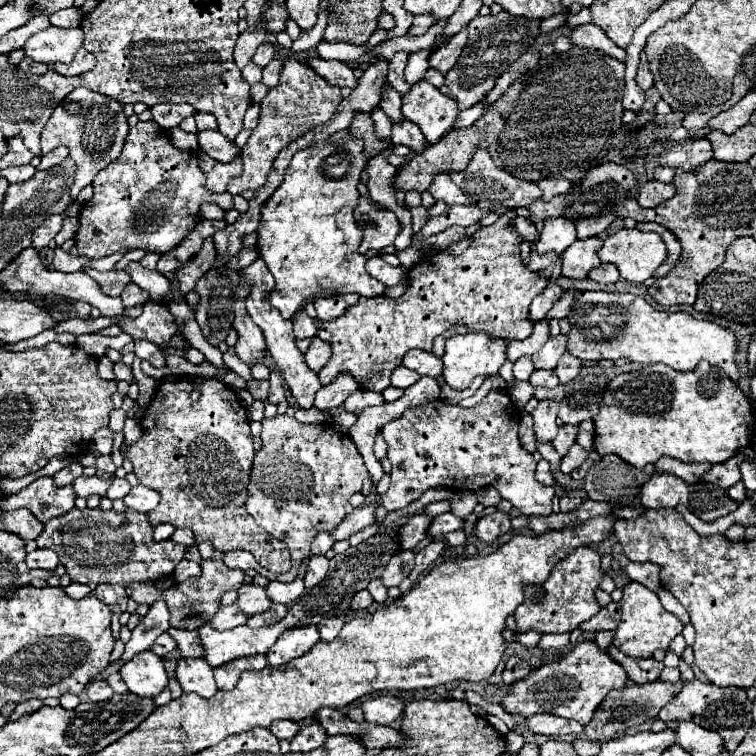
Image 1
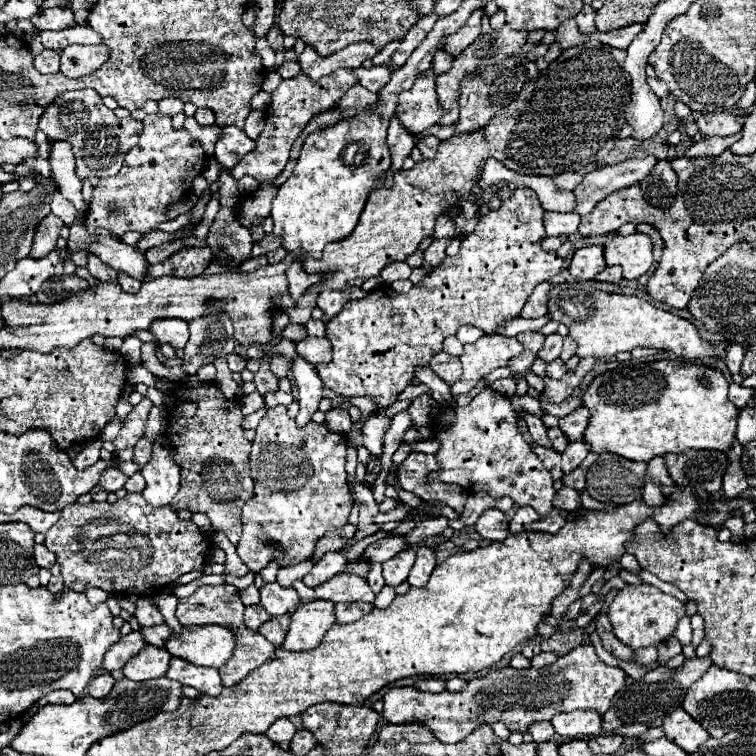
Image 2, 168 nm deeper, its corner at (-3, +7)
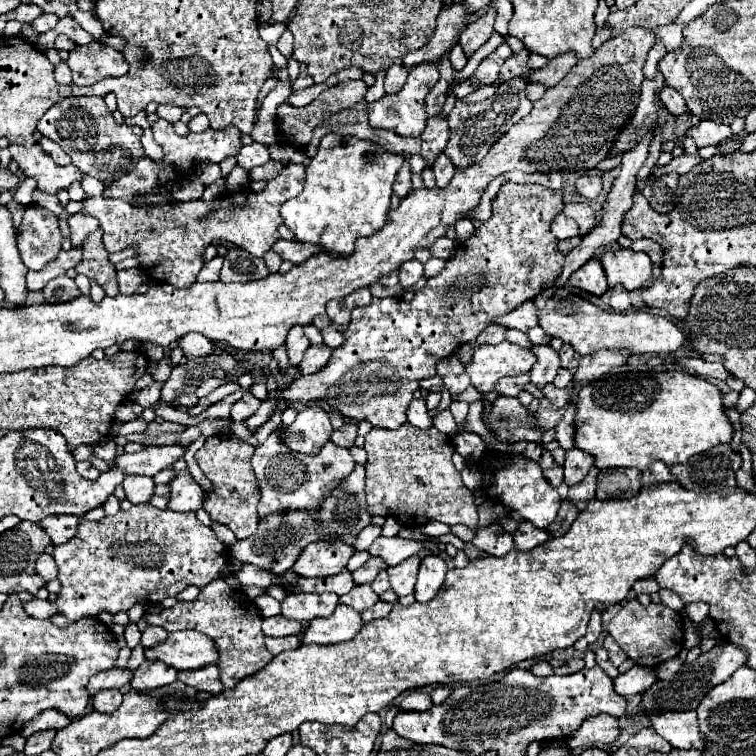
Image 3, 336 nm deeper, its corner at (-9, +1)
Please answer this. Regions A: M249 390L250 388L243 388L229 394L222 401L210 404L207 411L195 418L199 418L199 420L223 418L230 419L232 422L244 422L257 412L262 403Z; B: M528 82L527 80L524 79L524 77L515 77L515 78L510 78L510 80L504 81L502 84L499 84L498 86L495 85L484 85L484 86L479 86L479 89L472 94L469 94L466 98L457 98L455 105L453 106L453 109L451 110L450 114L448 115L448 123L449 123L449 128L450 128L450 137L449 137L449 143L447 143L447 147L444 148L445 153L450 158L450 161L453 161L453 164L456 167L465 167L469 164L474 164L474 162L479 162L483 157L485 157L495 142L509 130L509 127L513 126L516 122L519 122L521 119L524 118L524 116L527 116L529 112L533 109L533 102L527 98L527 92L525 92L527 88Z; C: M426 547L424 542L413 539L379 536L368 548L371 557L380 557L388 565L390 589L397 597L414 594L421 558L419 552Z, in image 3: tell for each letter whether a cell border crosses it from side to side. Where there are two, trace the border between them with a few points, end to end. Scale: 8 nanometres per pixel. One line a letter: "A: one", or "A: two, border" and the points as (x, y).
A: two, border (249, 393), (246, 393), (231, 407), (229, 410), (230, 418)
B: two, border (496, 86), (490, 96), (480, 101), (468, 102), (463, 99)
C: two, border (417, 555), (411, 555), (403, 561), (388, 567)

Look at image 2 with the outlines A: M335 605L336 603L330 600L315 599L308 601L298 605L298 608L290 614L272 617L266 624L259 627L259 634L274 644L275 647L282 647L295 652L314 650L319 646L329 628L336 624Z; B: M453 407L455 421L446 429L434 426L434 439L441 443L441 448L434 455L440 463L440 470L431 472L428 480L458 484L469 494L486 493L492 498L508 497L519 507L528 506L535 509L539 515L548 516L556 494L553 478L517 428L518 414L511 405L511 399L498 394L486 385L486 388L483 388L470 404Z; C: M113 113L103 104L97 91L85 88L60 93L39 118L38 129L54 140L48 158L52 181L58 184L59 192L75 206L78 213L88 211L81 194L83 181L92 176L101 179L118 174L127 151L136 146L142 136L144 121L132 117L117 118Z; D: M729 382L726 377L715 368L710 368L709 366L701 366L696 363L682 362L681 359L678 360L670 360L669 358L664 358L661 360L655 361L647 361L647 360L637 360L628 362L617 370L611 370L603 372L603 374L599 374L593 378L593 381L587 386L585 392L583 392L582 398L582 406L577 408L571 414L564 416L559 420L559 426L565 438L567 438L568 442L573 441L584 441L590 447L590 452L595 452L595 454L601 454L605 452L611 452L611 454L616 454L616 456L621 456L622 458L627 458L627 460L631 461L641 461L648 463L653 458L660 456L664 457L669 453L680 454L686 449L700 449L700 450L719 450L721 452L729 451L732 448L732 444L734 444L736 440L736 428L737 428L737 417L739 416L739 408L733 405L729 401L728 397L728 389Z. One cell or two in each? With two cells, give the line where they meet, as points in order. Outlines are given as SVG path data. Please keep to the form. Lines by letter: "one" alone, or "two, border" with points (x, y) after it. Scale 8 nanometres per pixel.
A: two, border (290, 614), (287, 630), (282, 646)
B: one
C: two, border (54, 141), (65, 140), (71, 146), (75, 161), (75, 174), (82, 181)
D: two, border (582, 406), (589, 412), (588, 423), (582, 432), (583, 440)

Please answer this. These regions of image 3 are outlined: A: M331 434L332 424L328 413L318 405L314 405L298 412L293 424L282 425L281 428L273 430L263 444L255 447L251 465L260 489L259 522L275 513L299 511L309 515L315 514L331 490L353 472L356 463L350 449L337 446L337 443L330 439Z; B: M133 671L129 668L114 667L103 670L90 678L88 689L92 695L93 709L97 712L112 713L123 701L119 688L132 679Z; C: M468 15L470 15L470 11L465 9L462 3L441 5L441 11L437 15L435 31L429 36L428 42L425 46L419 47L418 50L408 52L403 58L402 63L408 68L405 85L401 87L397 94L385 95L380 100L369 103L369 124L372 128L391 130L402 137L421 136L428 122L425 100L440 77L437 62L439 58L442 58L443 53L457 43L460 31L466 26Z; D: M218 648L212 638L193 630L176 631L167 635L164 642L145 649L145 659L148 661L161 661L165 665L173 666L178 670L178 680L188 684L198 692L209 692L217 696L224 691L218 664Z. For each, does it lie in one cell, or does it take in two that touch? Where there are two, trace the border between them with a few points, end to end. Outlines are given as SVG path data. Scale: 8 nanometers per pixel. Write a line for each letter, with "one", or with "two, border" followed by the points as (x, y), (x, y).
A: two, border (281, 428), (280, 437), (295, 452), (316, 453), (330, 439)
B: two, border (118, 689), (99, 689), (92, 695)
C: two, border (436, 63), (430, 60), (424, 61), (408, 69)
D: two, border (215, 665), (210, 664), (197, 669), (182, 669), (178, 671)

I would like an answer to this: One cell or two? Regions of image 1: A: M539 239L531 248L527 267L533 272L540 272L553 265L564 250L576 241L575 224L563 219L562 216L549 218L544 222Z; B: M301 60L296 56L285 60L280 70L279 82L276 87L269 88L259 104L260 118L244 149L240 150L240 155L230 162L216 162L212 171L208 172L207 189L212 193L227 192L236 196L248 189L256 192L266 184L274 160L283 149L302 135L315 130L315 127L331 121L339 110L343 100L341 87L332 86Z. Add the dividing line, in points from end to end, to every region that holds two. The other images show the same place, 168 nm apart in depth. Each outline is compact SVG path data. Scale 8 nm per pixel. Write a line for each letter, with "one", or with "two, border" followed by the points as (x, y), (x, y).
A: two, border (532, 246), (539, 255), (554, 253), (557, 256)
B: two, border (239, 155), (242, 161), (242, 169), (237, 176), (227, 183), (227, 191)

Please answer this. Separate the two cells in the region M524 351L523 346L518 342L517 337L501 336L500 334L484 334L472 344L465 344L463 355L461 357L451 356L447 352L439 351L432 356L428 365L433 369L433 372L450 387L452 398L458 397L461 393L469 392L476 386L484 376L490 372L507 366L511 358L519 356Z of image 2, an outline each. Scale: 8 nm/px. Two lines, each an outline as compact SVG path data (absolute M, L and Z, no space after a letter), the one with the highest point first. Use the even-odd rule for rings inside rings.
M484 334L472 344L465 344L460 357L462 375L450 387L452 398L461 393L469 392L484 376L490 372L507 366L511 358L519 356L524 351L517 337L501 336L500 334Z
M439 351L432 356L431 361L428 361L428 365L449 387L453 386L462 375L460 357L451 356L444 351Z

